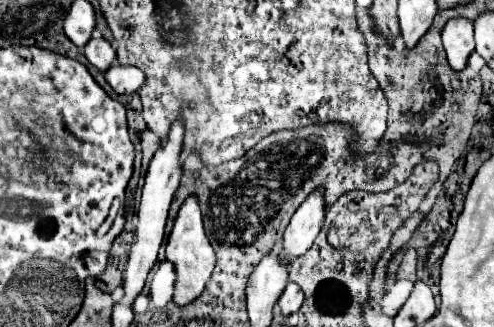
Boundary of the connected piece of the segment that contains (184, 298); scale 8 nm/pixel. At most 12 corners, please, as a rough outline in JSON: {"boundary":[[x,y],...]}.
{"boundary":[[196,197],[180,207],[168,237],[174,299],[200,297],[216,265]]}

